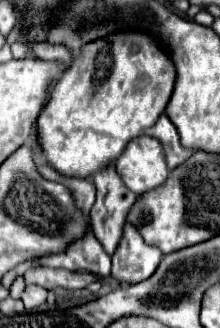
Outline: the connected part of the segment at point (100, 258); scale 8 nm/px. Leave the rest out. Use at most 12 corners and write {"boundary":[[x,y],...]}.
{"boundary":[[90,232],[30,266],[110,276],[110,256]]}

